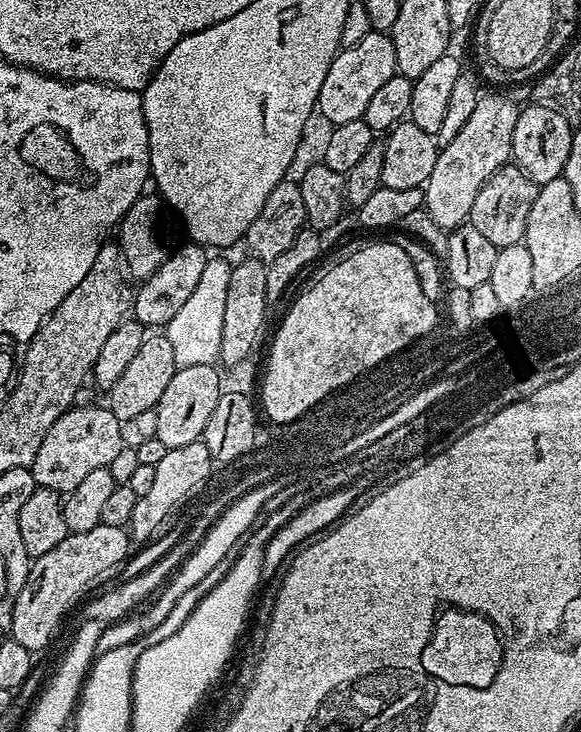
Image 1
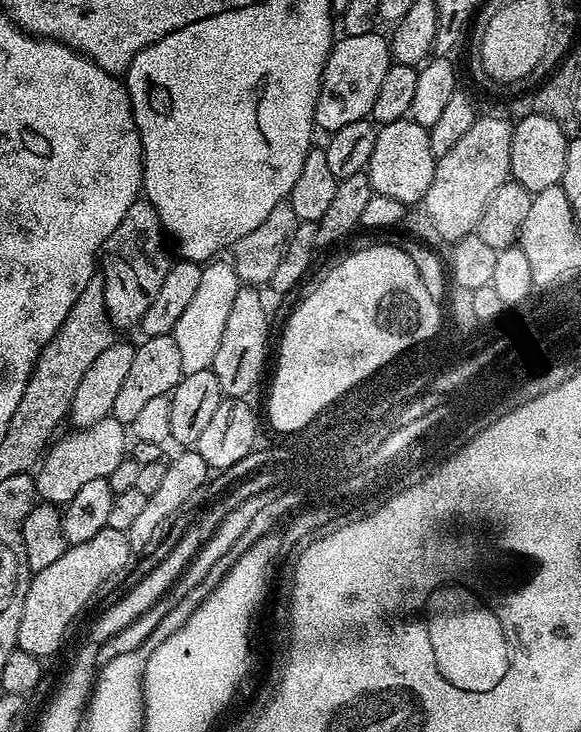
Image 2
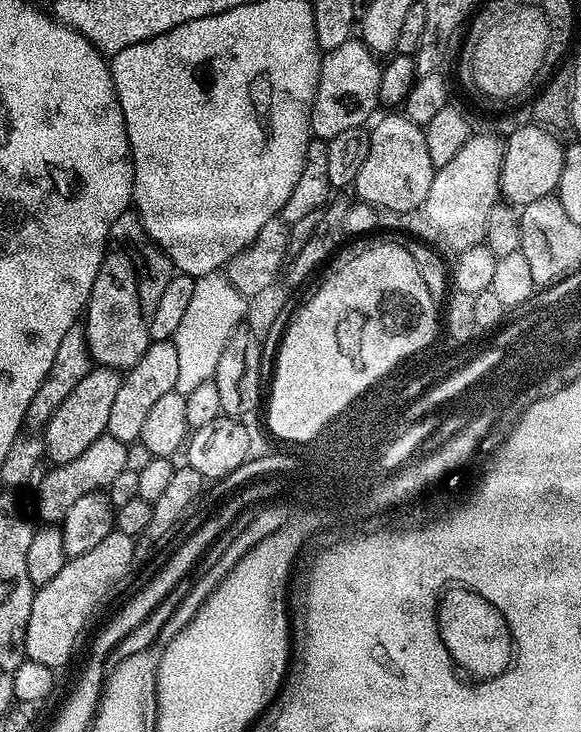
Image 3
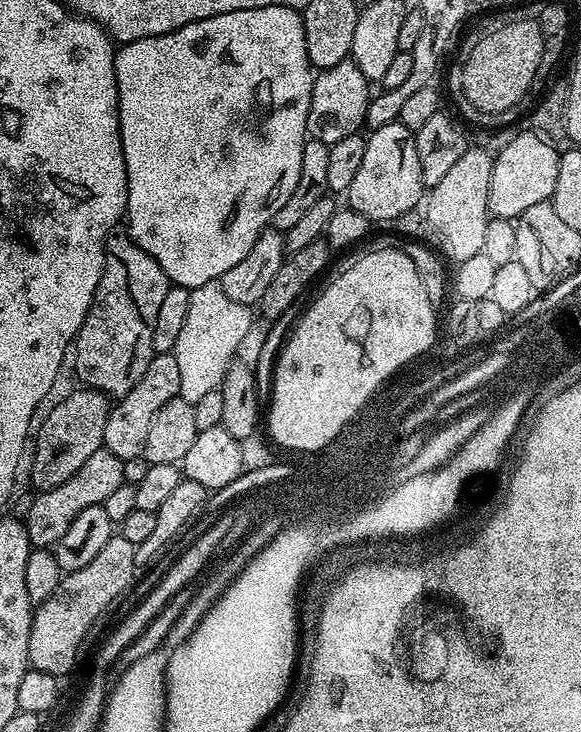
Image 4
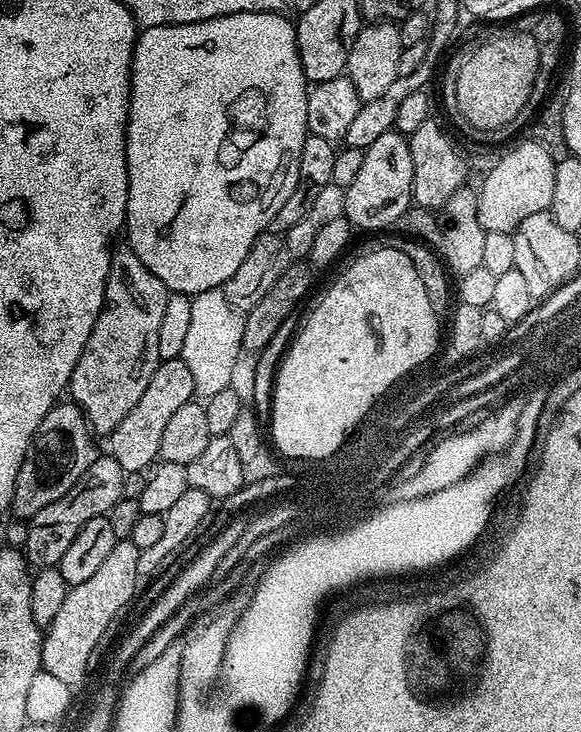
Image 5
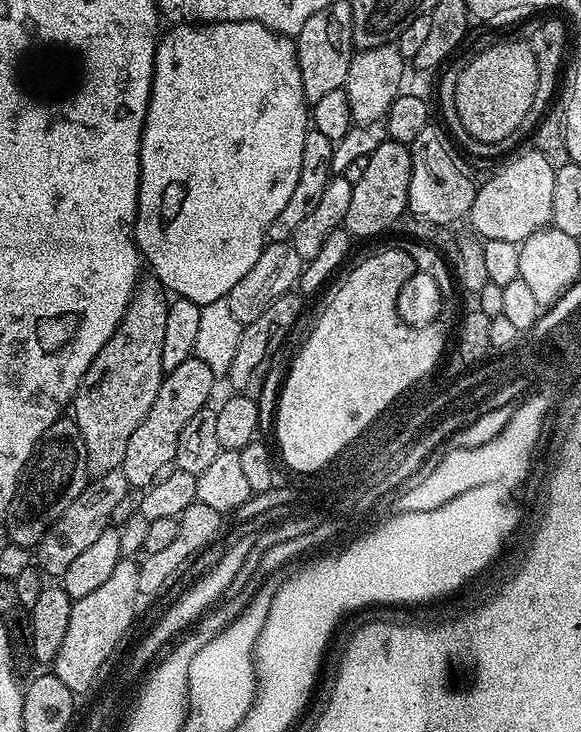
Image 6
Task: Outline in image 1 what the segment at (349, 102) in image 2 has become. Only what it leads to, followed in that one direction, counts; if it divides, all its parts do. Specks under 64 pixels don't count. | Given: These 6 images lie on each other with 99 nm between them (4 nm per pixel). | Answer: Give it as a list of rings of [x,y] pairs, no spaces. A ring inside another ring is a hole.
[[[371,30],[356,46],[341,49],[332,60],[322,89],[319,90],[319,115],[322,114],[332,126],[363,119],[371,95],[396,73],[395,50],[391,35]]]

